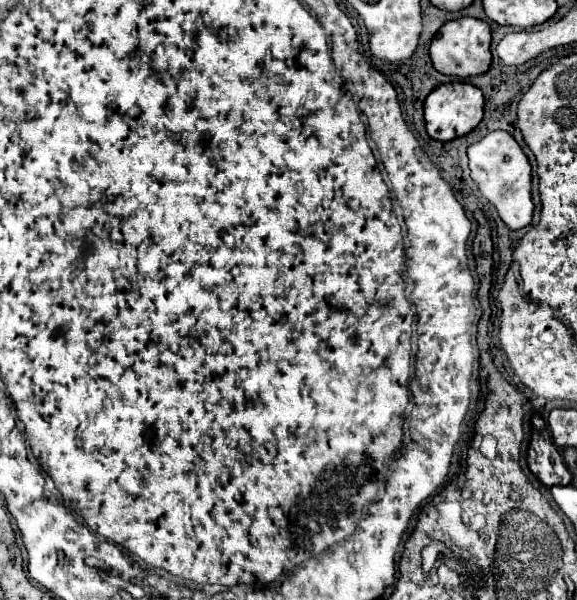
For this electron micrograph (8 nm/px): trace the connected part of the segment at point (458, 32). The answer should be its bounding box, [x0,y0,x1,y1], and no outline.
[430,17,492,79]

